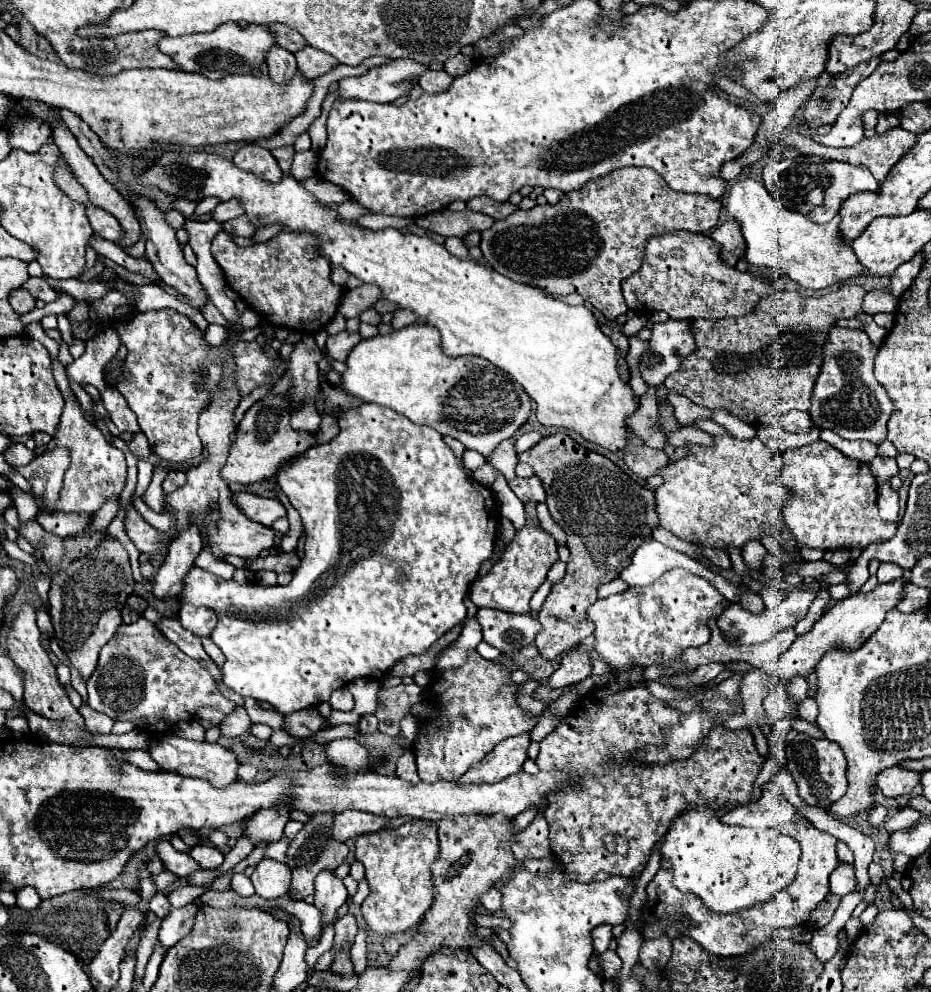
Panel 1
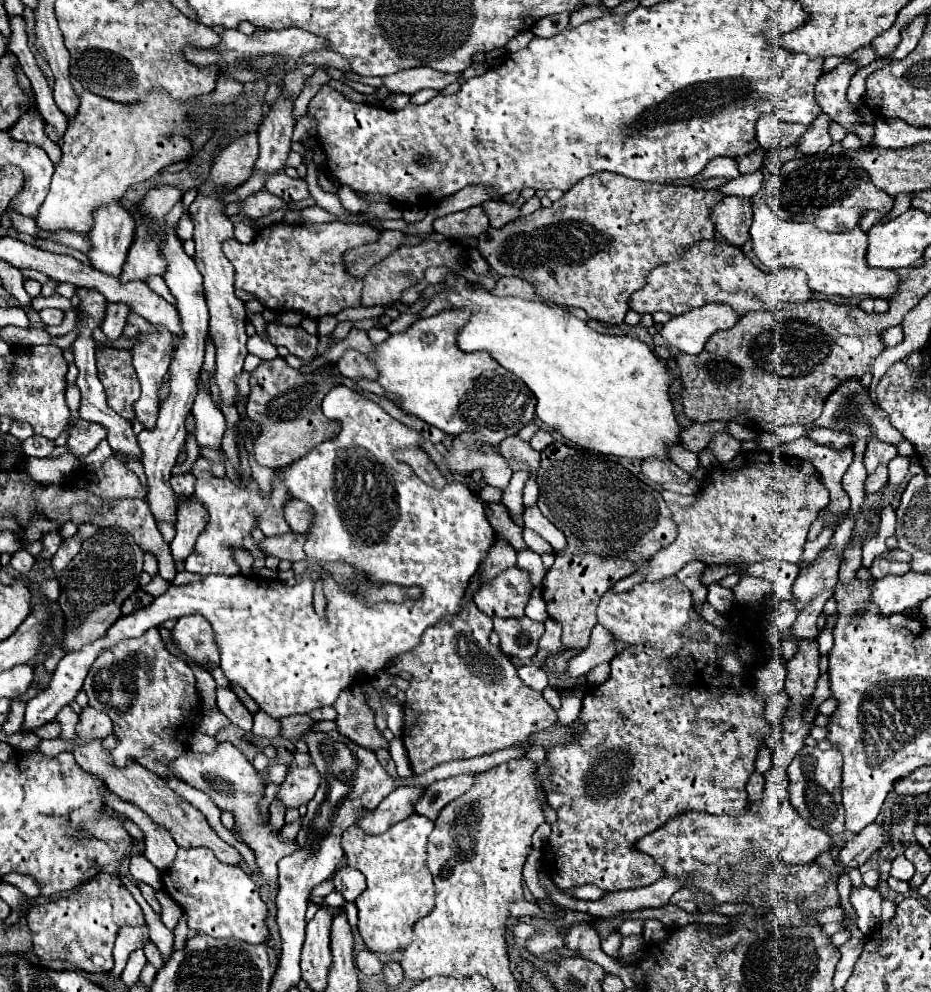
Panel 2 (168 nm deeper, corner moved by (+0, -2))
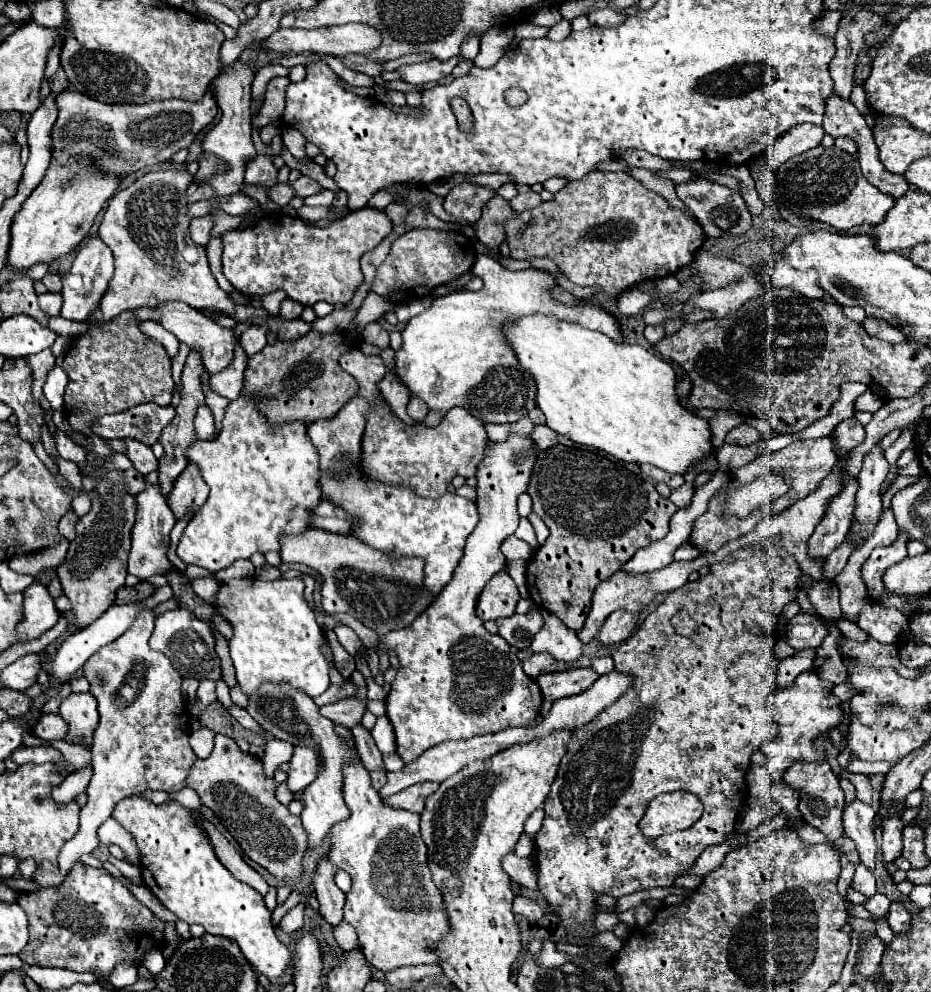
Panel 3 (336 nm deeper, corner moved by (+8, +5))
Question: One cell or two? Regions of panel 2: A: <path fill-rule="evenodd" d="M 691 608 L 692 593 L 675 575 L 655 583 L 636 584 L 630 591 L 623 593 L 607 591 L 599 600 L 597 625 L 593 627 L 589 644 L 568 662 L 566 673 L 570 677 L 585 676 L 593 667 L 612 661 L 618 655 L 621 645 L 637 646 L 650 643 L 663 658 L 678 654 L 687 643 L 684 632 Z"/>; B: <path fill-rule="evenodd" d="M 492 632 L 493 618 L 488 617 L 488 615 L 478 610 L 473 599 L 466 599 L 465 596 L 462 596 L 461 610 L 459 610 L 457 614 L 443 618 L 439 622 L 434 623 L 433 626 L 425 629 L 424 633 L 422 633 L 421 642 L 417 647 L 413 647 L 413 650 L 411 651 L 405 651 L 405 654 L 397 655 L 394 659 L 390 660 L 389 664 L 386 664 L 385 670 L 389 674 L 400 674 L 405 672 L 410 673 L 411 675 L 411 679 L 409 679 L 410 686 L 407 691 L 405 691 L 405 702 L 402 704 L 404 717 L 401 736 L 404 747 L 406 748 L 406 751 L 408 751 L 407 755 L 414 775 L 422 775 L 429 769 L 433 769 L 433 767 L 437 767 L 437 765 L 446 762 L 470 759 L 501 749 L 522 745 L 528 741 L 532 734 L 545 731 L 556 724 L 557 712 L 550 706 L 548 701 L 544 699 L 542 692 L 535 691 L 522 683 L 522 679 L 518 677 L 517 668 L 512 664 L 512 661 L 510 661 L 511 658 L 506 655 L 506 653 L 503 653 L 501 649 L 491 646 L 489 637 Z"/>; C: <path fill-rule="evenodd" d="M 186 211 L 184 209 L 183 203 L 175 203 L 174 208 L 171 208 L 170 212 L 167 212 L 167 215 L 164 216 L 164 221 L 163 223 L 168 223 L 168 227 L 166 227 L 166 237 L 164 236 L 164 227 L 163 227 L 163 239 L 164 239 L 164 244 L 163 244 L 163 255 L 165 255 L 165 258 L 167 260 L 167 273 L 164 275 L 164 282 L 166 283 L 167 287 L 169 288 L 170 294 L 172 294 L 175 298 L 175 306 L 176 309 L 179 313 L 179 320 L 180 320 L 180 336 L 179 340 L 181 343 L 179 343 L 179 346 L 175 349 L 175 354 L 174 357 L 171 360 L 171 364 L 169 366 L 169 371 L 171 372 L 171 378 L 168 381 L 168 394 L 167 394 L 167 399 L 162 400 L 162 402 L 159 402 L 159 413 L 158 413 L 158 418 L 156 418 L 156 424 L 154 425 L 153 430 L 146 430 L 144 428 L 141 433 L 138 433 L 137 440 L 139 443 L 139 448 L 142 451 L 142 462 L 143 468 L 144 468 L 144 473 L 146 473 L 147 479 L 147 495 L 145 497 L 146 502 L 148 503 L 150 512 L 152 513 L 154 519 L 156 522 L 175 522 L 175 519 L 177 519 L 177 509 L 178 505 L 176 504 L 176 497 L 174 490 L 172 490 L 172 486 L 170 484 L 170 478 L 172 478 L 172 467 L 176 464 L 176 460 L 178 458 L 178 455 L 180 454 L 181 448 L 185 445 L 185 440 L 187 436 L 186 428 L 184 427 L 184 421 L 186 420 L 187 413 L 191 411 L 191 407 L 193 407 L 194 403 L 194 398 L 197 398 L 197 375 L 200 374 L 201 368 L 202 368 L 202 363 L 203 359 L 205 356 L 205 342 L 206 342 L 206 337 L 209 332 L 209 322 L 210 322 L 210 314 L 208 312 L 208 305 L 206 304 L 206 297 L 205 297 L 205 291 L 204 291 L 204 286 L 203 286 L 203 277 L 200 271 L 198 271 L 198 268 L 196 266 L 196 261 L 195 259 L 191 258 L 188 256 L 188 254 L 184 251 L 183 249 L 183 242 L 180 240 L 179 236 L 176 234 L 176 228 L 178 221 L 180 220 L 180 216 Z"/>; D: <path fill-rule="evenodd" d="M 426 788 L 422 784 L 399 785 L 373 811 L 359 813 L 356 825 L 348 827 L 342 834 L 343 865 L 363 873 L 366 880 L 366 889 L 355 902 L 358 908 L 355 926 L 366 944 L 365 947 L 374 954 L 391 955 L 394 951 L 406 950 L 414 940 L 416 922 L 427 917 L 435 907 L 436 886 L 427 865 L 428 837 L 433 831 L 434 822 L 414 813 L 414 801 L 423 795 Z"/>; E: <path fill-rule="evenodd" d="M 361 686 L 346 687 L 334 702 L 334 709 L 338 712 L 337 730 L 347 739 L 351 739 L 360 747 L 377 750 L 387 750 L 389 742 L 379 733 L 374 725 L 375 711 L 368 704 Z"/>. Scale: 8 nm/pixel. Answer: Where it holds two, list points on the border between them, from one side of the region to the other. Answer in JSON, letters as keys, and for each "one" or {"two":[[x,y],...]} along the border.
{"A":{"two":[[597,623],[599,622],[620,645]]},"B":"one","C":"one","D":{"two":[[414,813],[395,822],[380,833],[368,833],[360,826],[355,825]]},"E":"one"}

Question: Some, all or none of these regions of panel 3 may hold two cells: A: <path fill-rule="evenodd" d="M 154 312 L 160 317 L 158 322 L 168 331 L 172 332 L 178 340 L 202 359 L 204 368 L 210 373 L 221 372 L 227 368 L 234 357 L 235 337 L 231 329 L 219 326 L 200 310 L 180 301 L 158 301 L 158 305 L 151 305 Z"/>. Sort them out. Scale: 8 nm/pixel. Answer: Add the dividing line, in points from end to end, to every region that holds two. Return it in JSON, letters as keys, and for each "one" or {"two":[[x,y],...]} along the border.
{"A":"one"}

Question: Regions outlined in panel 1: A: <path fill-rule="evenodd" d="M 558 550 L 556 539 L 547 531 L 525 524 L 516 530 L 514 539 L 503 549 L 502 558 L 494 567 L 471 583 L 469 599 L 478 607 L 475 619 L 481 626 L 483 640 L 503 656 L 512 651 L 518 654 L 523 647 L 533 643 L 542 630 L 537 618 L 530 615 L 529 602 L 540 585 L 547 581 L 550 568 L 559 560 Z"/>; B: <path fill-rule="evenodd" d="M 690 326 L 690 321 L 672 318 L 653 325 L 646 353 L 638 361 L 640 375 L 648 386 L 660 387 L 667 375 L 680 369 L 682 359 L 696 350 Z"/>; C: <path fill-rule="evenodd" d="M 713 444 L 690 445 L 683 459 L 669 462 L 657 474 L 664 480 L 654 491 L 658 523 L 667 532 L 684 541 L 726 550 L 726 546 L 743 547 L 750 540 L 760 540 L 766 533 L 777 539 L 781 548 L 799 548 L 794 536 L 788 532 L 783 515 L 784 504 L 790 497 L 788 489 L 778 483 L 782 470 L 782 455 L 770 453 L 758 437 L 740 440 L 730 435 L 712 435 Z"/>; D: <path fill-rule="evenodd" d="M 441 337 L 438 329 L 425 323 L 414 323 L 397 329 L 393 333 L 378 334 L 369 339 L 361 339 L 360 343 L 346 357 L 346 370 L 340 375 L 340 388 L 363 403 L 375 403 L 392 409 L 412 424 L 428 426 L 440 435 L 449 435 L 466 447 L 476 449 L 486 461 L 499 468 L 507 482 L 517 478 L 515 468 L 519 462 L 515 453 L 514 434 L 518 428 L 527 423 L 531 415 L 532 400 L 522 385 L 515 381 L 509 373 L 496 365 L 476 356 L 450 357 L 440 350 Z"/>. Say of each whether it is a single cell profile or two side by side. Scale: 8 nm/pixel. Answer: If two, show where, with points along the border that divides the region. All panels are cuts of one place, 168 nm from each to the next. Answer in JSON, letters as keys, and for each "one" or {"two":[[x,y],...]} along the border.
{"A":{"two":[[478,608],[496,608],[515,613],[529,612]]},"B":"one","C":"one","D":{"two":[[512,438],[508,437],[503,440],[488,456],[488,460]]}}

